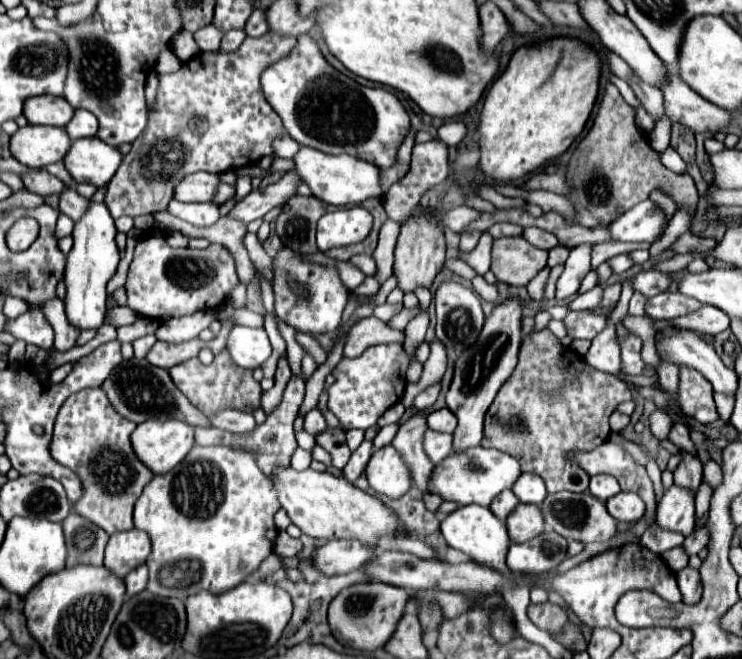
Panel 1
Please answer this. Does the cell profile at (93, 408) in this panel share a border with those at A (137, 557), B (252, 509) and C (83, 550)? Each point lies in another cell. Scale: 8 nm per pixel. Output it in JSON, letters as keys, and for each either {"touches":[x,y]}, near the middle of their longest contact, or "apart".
{"A":{"touches":[121,531]},"B":{"touches":[137,500]},"C":{"touches":[91,522]}}

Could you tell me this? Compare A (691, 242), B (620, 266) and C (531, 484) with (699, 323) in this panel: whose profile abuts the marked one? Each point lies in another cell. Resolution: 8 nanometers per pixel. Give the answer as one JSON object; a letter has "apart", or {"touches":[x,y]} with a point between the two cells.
{"A":"apart","B":"apart","C":"apart"}

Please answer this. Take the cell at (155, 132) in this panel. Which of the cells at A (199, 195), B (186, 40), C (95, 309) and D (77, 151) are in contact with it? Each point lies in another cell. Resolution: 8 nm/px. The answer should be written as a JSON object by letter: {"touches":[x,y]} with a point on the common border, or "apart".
{"A":{"touches":[188,174]},"B":{"touches":[190,58]},"C":{"touches":[109,211]},"D":{"touches":[117,170]}}

